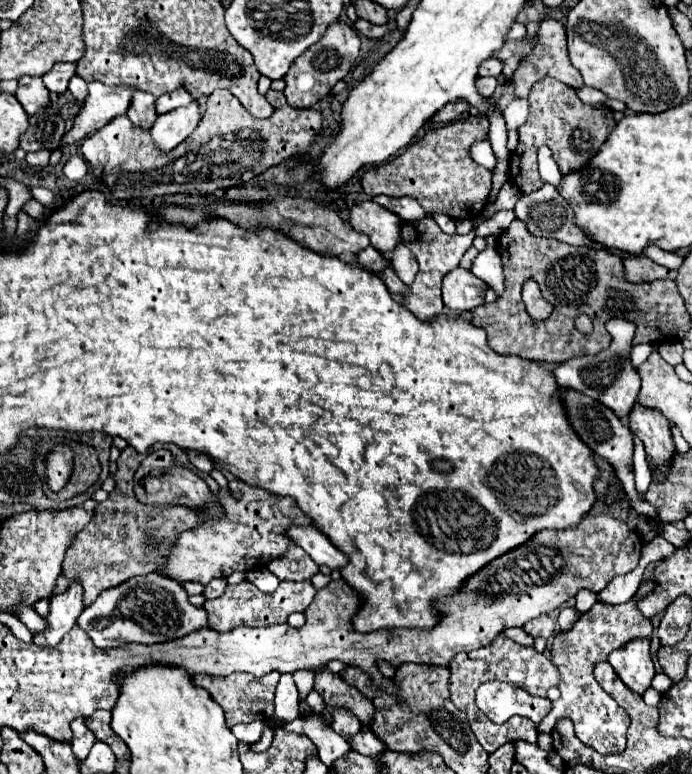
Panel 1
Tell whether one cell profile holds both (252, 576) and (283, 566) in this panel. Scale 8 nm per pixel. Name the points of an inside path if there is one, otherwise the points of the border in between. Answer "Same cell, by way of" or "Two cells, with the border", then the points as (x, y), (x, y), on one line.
Two cells, with the border (265, 567), (268, 568), (274, 575), (276, 575), (278, 579), (281, 580)

